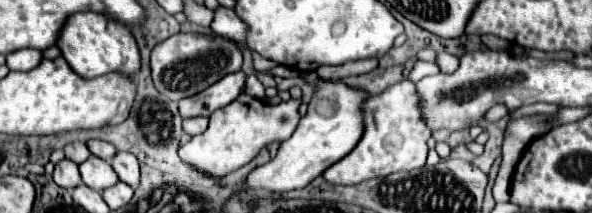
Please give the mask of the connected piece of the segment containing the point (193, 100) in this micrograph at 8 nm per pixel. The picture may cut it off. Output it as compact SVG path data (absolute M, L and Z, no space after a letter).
M235 71L231 75L225 75L219 83L207 87L207 91L201 91L199 95L187 97L179 101L179 115L181 119L187 117L209 117L219 107L229 105L243 89L245 73Z

